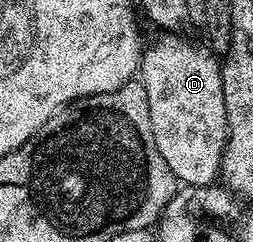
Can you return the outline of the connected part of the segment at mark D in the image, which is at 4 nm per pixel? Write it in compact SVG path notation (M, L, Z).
M165 31L160 34L162 37L154 43L153 49L146 48L141 54L139 66L139 80L141 86L147 91L147 107L151 115L151 131L155 135L155 147L159 147L159 155L163 155L163 163L171 167L171 171L177 176L181 185L212 185L218 180L221 172L221 160L225 150L225 140L227 139L227 107L223 107L223 79L221 78L221 61L208 48L200 49L197 45L192 45L182 34L177 31Z

